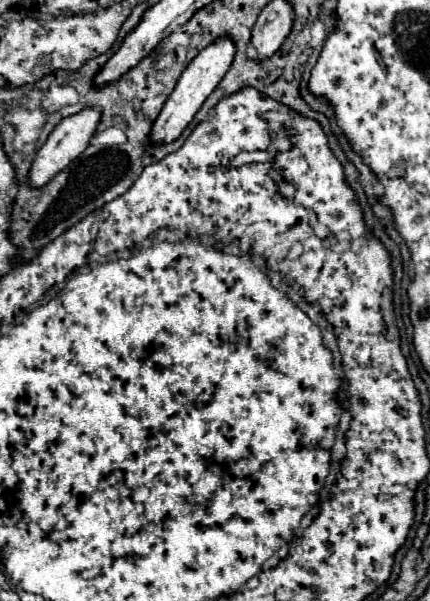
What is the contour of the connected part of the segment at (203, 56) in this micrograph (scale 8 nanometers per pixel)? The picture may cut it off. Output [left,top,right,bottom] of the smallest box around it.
[152,36,236,144]

